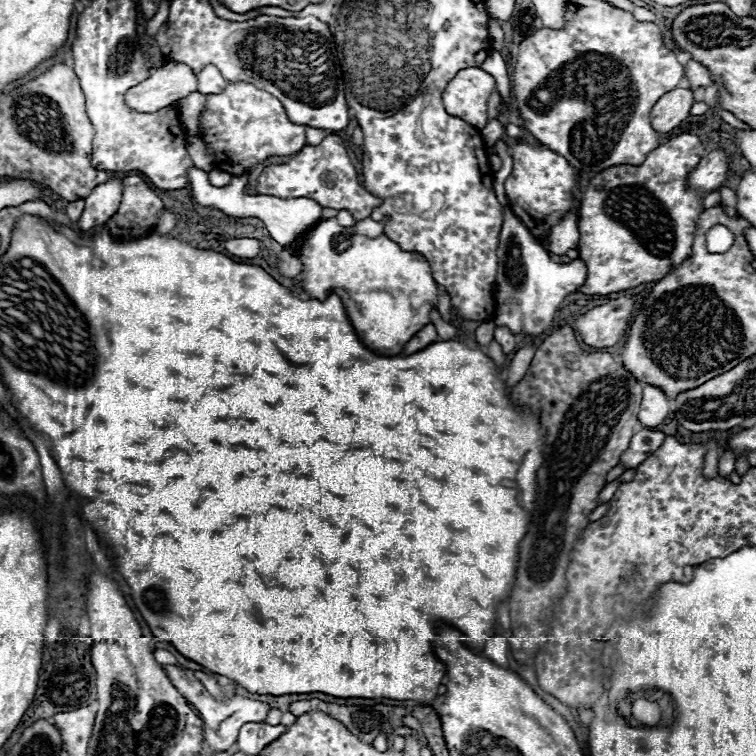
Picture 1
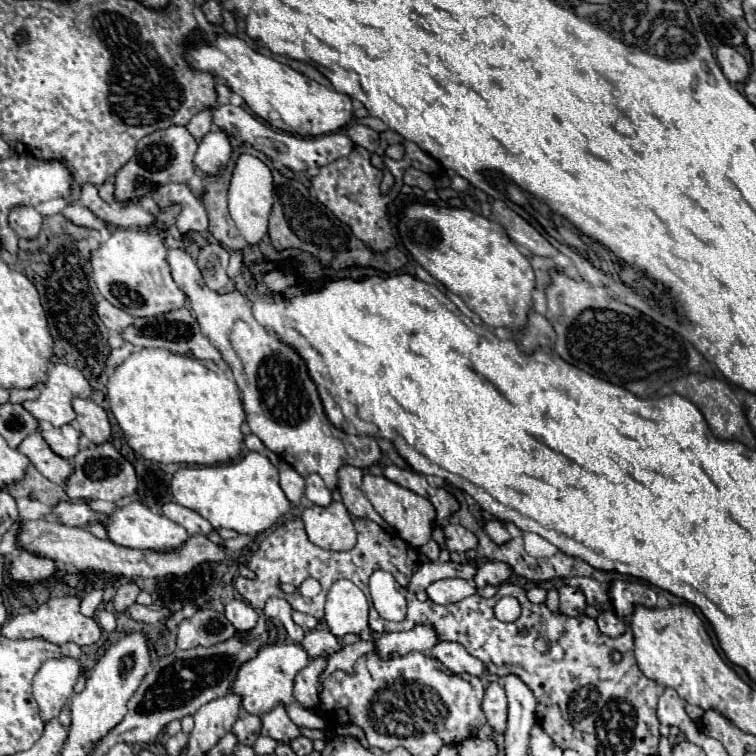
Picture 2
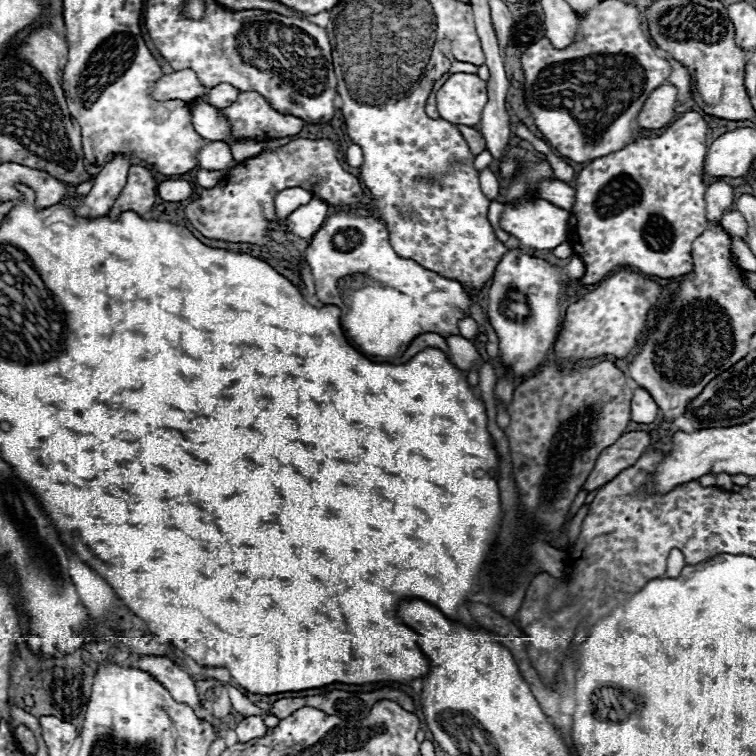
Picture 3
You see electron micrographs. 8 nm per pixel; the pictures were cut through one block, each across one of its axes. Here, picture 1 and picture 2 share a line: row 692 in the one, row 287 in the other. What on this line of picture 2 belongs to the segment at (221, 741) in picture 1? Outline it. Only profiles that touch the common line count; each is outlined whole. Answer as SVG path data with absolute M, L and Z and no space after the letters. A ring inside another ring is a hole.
M170 250L168 262L174 280L192 300L192 310L202 334L220 350L240 388L246 424L270 452L278 454L300 476L312 472L320 474L330 490L336 490L336 472L340 466L350 464L356 468L368 468L382 458L376 438L350 436L328 420L318 396L318 386L310 378L306 362L290 344L284 344L276 334L270 334L254 320L252 302L240 290L224 294L210 290L196 262L182 250Z

